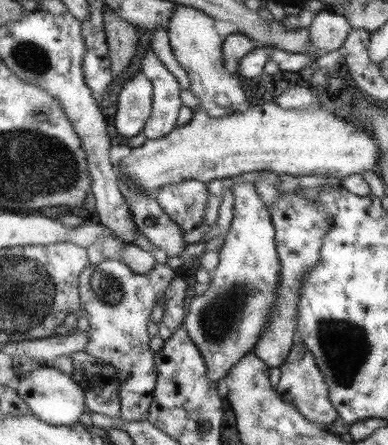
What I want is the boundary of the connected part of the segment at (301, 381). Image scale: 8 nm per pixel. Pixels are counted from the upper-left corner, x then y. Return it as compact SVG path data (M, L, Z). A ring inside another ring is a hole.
M296 340L288 357L279 368L281 377L275 388L276 393L282 399L286 399L288 403L292 403L293 407L301 415L304 415L308 421L314 422L319 426L332 427L332 423L338 419L338 411L334 409L332 401L330 401L326 379L324 379L320 368L316 365L312 352L308 351L302 341Z

